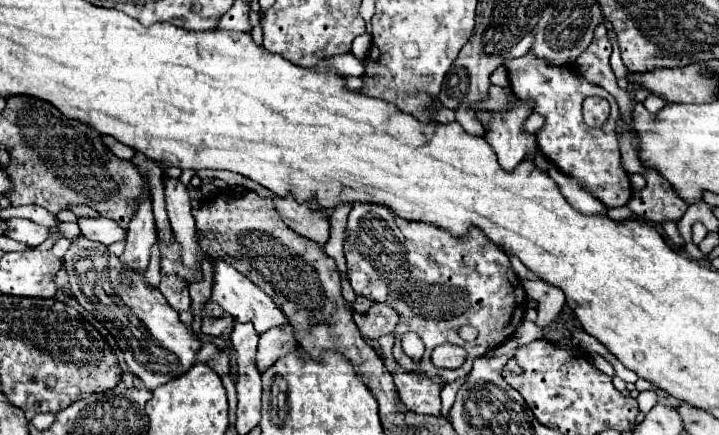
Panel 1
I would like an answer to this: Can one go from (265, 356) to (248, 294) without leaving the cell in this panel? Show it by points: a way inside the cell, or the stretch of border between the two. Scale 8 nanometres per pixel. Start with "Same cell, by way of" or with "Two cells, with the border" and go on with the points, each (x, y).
Two cells, with the border (259, 334), (265, 333), (266, 331), (273, 329), (274, 327), (287, 325), (288, 323)

